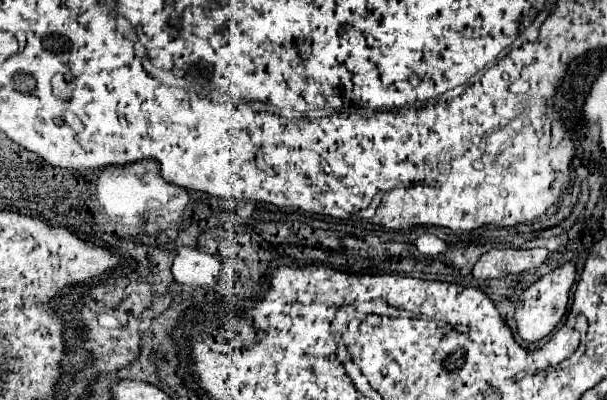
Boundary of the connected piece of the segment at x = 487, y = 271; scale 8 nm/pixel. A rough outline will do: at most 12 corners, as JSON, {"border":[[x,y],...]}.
{"border":[[493,248],[473,276],[501,278],[541,266],[547,248]]}

